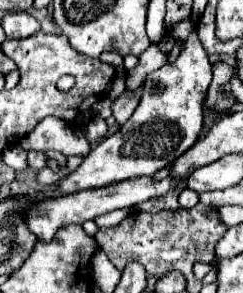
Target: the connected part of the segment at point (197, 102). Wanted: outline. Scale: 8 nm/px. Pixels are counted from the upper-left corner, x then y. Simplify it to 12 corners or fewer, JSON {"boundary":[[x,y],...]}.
{"boundary":[[195,32],[139,106],[57,188],[153,176],[203,130],[211,64]]}

